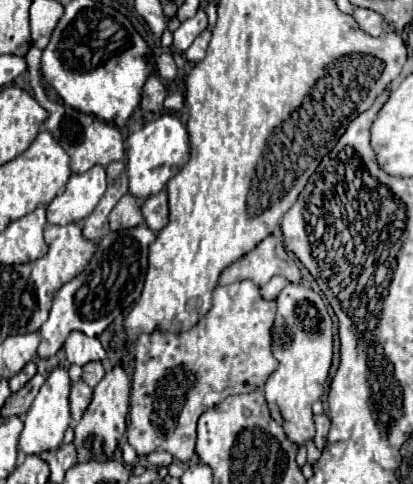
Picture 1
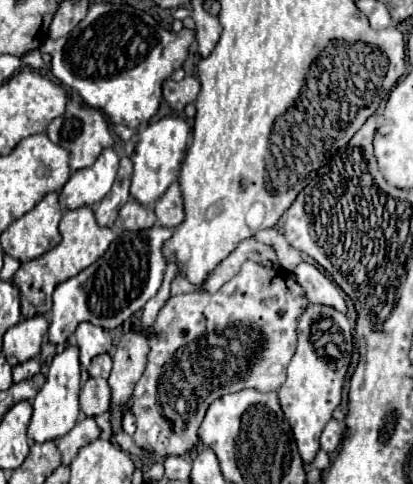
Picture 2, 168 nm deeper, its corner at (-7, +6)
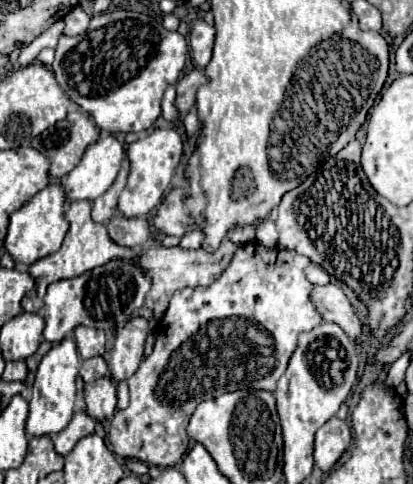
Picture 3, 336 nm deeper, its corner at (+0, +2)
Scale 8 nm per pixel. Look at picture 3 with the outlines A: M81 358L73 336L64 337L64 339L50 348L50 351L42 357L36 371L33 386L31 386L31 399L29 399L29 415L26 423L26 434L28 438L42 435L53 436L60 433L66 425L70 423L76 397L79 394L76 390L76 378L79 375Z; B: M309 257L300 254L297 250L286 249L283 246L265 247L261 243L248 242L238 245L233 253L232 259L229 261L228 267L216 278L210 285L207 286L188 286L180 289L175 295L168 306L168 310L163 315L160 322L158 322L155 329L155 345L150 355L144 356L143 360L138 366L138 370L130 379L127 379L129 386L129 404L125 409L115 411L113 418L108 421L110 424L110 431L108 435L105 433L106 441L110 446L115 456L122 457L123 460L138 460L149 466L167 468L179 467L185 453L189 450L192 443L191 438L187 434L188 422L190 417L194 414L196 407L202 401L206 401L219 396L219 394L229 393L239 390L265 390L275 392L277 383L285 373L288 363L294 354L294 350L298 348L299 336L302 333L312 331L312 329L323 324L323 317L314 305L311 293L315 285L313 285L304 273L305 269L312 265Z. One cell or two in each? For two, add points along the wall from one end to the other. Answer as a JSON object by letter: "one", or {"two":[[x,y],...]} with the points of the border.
{"A":"one","B":"one"}

